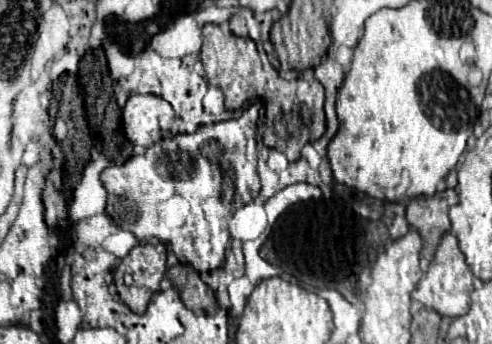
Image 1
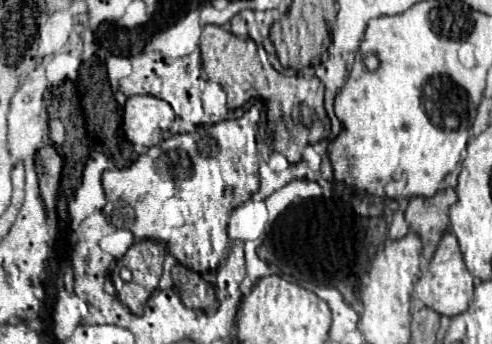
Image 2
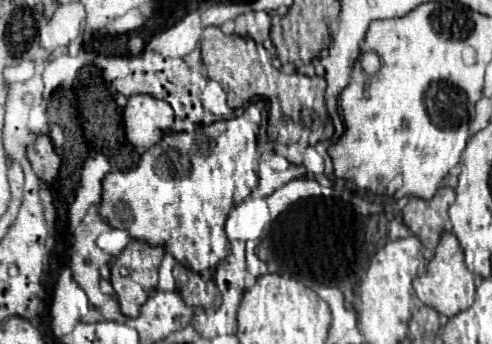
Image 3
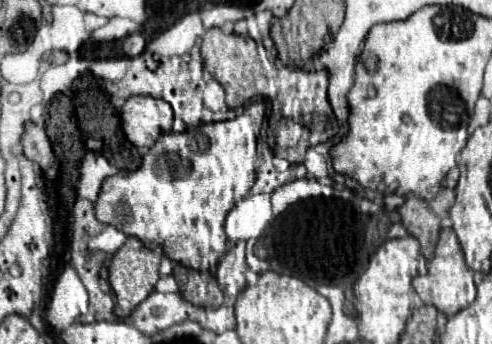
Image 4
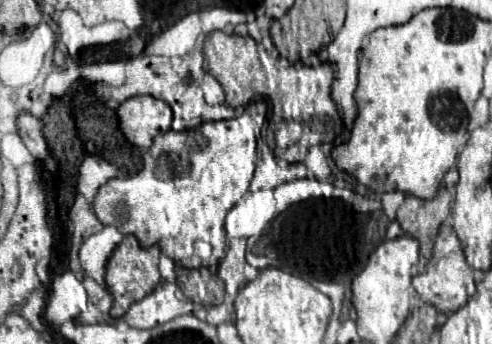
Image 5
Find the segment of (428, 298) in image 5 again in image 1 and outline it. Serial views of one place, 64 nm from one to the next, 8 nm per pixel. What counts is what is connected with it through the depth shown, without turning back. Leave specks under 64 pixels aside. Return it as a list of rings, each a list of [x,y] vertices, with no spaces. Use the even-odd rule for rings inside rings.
[[[446,232],[440,240],[440,246],[436,250],[434,260],[430,262],[428,272],[424,274],[424,278],[418,282],[416,290],[412,292],[412,298],[422,302],[426,308],[436,310],[442,316],[456,318],[456,316],[462,316],[464,312],[468,312],[468,308],[470,308],[470,294],[474,290],[472,280],[474,280],[474,276],[472,276],[472,272],[464,260],[464,254],[458,248],[456,236]]]

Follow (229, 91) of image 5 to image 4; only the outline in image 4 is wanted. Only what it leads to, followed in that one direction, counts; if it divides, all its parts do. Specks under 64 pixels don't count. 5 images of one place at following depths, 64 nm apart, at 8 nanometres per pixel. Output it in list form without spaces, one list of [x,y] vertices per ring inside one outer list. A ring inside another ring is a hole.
[[[210,28],[202,36],[202,58],[204,58],[204,68],[226,90],[228,108],[240,108],[252,96],[266,92],[266,76],[262,74],[262,64],[258,60],[256,42],[252,38],[244,38],[238,34],[224,34],[220,28]]]

